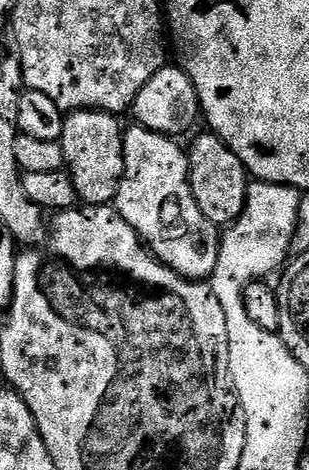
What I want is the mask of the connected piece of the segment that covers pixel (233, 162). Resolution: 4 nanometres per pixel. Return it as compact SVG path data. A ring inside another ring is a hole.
M204 131L193 141L193 146L188 146L189 182L191 191L195 195L195 203L199 203L199 211L218 227L228 227L238 221L243 215L251 178L249 172L243 167L239 155L223 143L212 131Z

